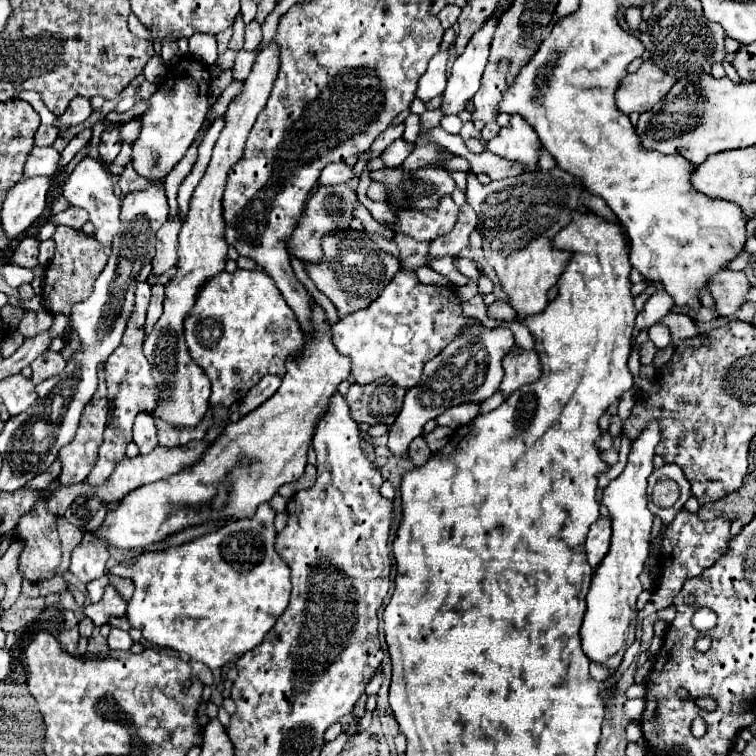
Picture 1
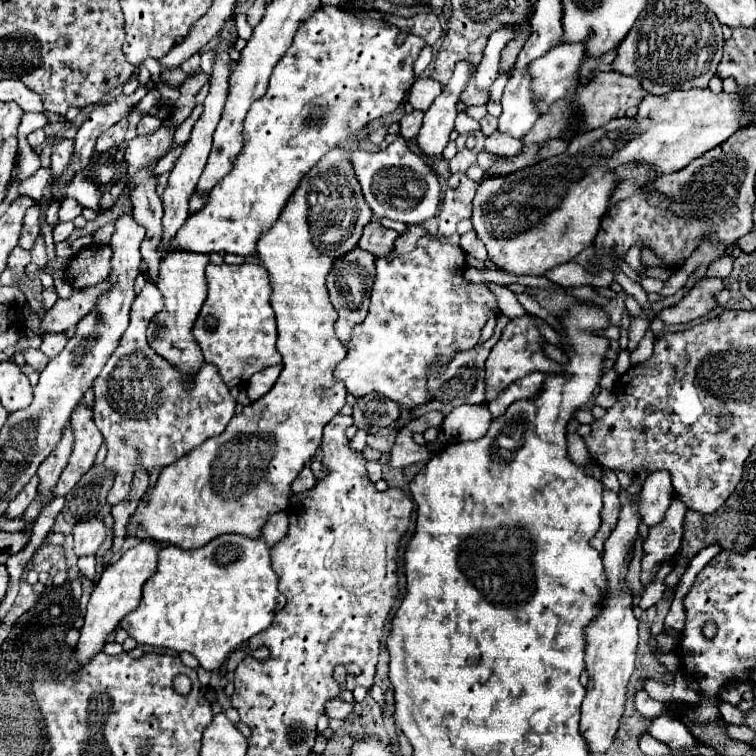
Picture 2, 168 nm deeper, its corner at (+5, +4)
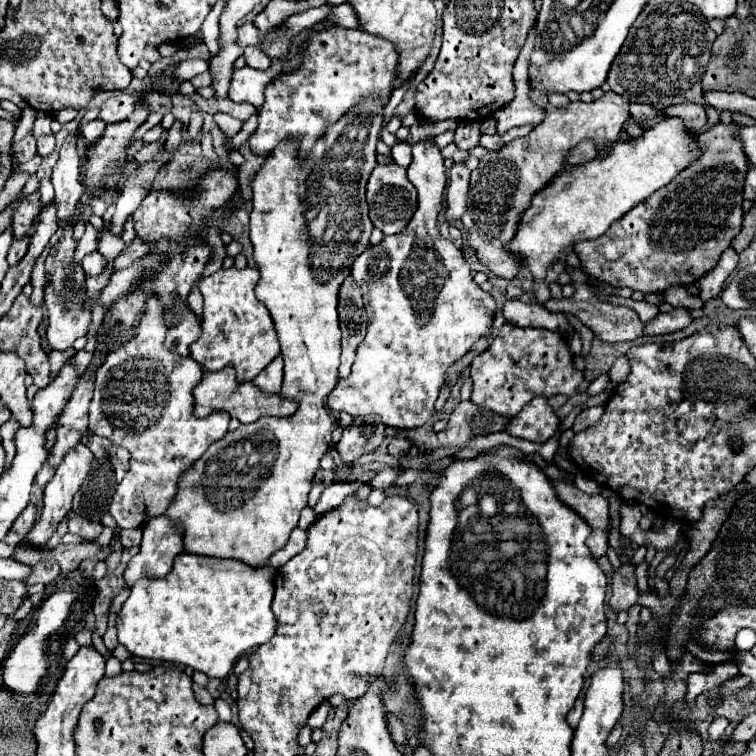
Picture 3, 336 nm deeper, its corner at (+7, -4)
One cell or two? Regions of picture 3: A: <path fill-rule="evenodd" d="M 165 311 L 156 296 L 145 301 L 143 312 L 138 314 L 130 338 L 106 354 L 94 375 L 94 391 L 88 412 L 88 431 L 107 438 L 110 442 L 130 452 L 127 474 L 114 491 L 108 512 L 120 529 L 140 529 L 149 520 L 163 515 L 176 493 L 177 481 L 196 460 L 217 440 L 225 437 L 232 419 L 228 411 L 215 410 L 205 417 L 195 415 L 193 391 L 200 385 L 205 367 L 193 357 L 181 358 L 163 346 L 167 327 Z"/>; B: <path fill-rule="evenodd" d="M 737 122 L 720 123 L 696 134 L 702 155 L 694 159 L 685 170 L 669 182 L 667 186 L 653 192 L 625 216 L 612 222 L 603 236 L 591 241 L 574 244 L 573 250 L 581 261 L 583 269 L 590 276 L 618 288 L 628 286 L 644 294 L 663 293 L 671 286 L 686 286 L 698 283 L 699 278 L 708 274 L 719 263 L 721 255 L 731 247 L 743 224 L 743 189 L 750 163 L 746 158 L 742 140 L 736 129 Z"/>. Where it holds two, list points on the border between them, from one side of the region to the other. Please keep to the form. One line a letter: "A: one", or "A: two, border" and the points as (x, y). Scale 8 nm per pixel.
A: one
B: one

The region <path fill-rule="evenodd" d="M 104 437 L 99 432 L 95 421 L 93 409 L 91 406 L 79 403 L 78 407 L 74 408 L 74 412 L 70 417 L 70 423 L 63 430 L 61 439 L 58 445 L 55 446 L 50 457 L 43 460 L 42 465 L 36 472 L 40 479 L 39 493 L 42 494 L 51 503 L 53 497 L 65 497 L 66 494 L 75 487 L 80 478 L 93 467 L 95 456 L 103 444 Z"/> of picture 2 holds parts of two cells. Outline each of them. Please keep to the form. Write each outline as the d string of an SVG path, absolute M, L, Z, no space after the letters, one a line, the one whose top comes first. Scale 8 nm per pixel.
M79 403L70 417L75 439L67 466L60 474L59 481L51 489L52 497L65 497L75 487L80 478L93 467L95 456L103 444L104 437L99 432L91 406Z
M68 423L67 427L63 430L58 445L55 446L50 457L45 458L42 465L39 465L36 472L40 479L38 489L39 493L47 499L48 503L54 500L51 489L53 489L55 483L59 481L60 474L63 472L65 466L67 466L74 443L73 429L71 423Z

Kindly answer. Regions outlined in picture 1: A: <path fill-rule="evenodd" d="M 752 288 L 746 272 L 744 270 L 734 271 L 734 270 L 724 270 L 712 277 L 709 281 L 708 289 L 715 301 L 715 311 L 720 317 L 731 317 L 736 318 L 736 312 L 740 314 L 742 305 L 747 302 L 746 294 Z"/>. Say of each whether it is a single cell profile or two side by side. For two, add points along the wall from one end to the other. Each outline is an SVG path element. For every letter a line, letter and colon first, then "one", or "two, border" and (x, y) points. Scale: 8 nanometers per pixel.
A: one

